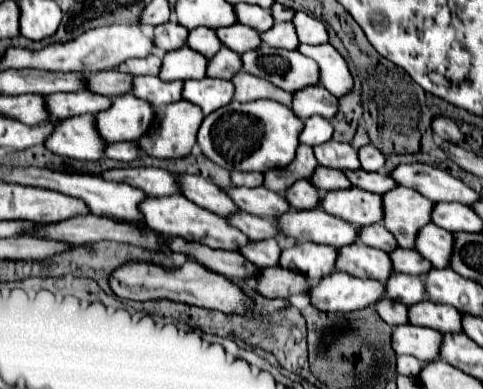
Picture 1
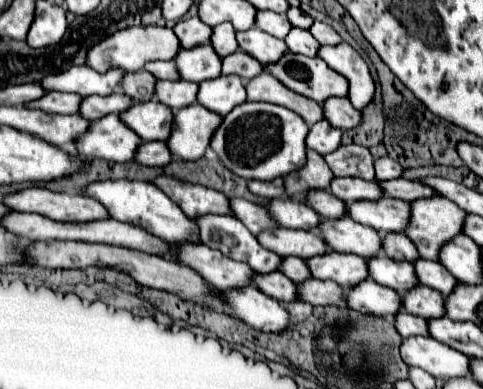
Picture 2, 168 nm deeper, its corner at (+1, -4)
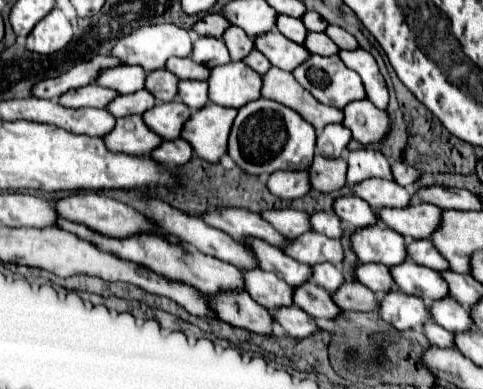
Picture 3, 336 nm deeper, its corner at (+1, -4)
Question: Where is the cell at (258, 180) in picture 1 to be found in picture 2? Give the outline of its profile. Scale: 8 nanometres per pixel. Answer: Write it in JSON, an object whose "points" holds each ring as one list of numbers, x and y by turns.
{"points":[[274,178,268,182,262,180,250,180,248,188,252,194,264,196,264,198,280,198,284,194,284,178]]}

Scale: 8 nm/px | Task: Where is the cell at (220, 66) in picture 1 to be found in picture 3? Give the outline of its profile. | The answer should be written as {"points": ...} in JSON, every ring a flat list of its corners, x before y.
{"points":[[254,48,246,58,242,58,242,62,248,66,248,68,252,68,254,72,258,72,258,74,266,74,268,70,270,70,270,62]]}

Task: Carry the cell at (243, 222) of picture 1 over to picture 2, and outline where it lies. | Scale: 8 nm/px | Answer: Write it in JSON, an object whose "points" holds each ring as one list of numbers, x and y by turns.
{"points":[[288,228,264,230,258,234,258,242,284,258,298,256,308,260,328,250,328,244,322,240,322,236,312,230,288,230]]}

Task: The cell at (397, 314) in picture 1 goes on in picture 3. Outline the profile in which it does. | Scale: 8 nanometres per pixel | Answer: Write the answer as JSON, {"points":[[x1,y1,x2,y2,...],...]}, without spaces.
{"points":[[426,322,424,326,422,326,422,334,428,338,428,342,430,344,434,344,434,346,452,346,454,348,454,344,452,344,452,334,450,332,446,332,442,326,438,326,438,324,434,324,434,322]]}

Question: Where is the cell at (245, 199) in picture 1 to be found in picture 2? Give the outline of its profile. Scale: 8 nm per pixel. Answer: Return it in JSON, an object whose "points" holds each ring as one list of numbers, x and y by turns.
{"points":[[276,198,264,206,280,222,280,226,286,226,286,228,312,230,312,228,318,228,318,224,322,222,322,218,308,204,302,204,302,202]]}

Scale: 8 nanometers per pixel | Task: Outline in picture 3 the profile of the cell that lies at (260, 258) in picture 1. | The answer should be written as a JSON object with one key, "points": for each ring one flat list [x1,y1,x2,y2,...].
{"points":[[322,262,322,264,312,266,310,282,324,288,326,292,334,292,334,288,338,288,338,284,342,284,342,272,334,264]]}

